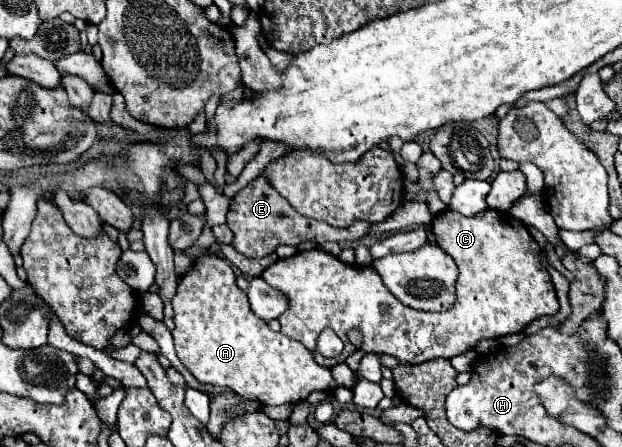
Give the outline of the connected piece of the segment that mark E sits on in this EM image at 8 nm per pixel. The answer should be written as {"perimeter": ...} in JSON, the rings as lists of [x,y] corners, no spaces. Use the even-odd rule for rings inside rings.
{"perimeter":[[[257,177],[255,181],[251,181],[245,189],[241,189],[233,197],[229,211],[227,211],[227,225],[231,227],[231,231],[235,235],[233,247],[239,253],[243,253],[245,257],[265,257],[265,255],[273,253],[279,245],[299,245],[303,241],[315,241],[315,243],[349,241],[349,243],[355,243],[369,231],[371,223],[357,221],[347,229],[335,229],[335,227],[329,227],[325,221],[303,217],[289,205],[289,201],[279,197],[279,193],[265,181],[265,177]]]}

